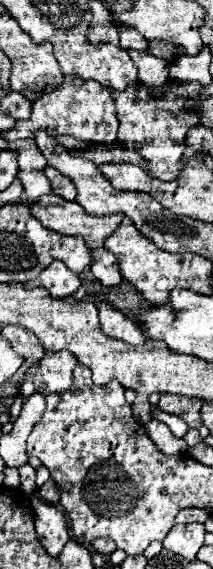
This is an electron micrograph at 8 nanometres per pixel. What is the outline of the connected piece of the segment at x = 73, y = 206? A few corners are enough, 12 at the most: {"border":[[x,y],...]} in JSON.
{"border":[[54,192],[32,202],[44,228],[78,234],[90,250],[102,248],[124,214],[90,216],[78,202]]}

